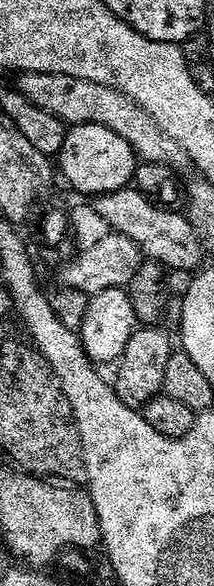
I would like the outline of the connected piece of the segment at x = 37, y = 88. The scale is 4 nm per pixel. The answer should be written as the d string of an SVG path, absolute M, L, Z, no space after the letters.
M23 74L20 79L17 86L24 97L37 108L50 114L52 119L59 121L60 118L71 126L80 126L86 122L104 126L124 138L138 157L140 154L143 162L168 166L173 172L192 169L193 163L179 143L171 141L162 128L127 95L113 88L105 88L96 82L77 80L60 74Z

